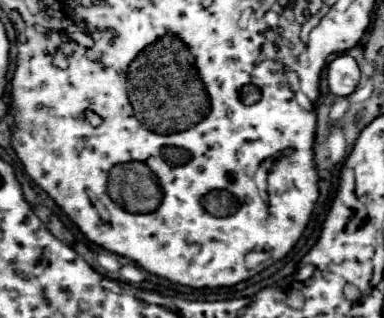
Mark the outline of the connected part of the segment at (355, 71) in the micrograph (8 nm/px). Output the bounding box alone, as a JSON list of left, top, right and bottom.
[327,54,359,96]

